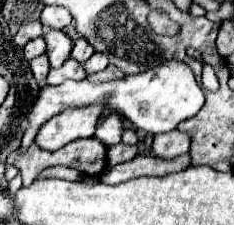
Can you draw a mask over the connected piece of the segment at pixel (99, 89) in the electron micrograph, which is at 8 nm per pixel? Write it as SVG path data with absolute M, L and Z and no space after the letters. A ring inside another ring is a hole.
M164 59L162 63L148 67L134 75L124 75L122 79L94 83L90 79L84 81L66 81L62 85L42 85L38 99L30 111L30 123L32 127L23 136L19 151L24 151L34 141L34 135L42 123L46 123L56 113L62 113L64 109L76 107L76 105L96 105L104 101L104 105L112 111L120 111L124 117L128 117L138 129L146 133L166 133L178 127L180 121L194 117L204 107L204 91L196 83L196 77L192 69L180 61L180 59Z

